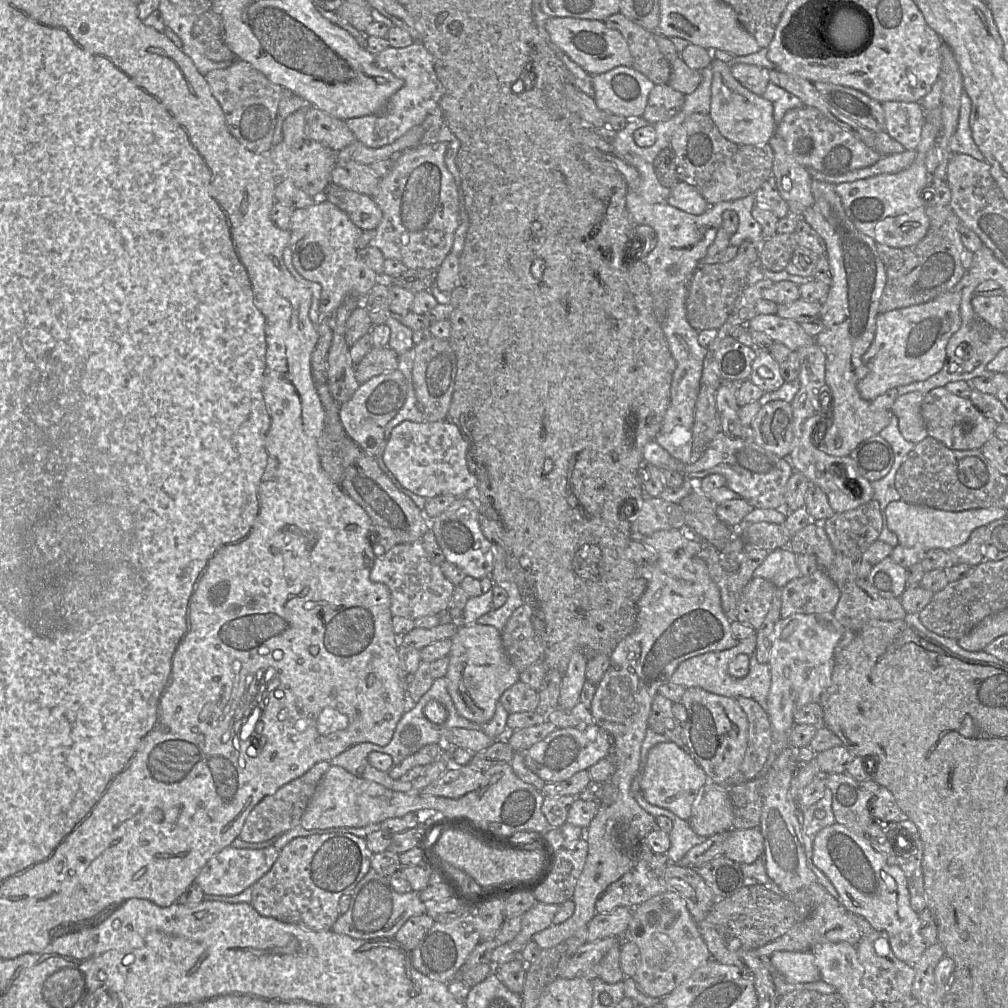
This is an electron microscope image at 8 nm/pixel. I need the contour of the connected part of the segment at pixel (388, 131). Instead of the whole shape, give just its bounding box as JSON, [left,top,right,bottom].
[345,41,444,148]

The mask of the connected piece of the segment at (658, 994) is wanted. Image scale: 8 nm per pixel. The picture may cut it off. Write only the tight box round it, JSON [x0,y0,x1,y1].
[626,890,710,998]

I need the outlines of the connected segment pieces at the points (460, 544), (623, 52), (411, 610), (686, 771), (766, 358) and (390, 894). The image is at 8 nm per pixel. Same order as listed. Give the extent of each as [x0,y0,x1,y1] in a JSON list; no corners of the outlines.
[[429,496,494,580],[546,17,633,75],[370,540,456,620],[640,741,709,821],[750,350,786,392],[331,868,427,939]]

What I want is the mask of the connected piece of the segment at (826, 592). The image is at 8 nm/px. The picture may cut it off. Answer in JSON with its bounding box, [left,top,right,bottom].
[781,568,841,618]

